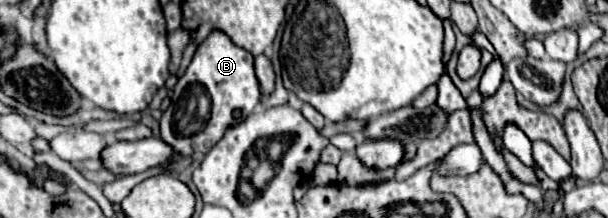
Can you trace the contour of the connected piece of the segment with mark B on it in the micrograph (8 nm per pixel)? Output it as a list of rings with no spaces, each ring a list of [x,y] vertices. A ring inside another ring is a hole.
[[[215,30],[197,48],[185,74],[177,80],[171,106],[169,110],[163,112],[159,120],[161,124],[159,138],[165,144],[169,144],[177,154],[183,156],[193,156],[199,152],[205,154],[209,152],[209,148],[213,148],[213,144],[217,144],[217,140],[221,140],[229,126],[239,124],[251,114],[259,98],[261,90],[253,68],[253,56],[247,50],[235,46],[229,40],[229,36]],[[201,98],[209,100],[207,114],[199,114]]]

